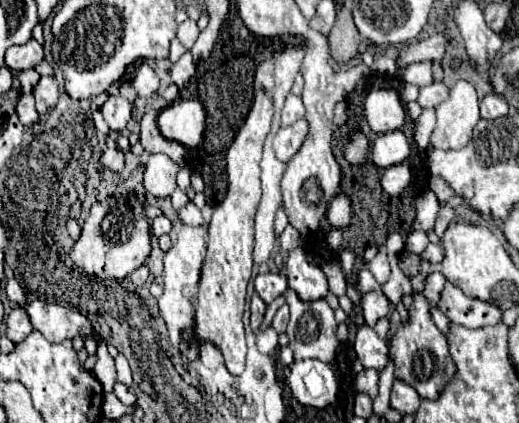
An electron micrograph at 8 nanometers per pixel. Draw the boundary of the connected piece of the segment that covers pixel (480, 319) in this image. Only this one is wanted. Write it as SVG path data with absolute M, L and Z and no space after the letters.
M451 282L445 284L437 308L453 322L465 328L481 328L495 326L501 322L501 310L489 302L467 298L457 286Z

